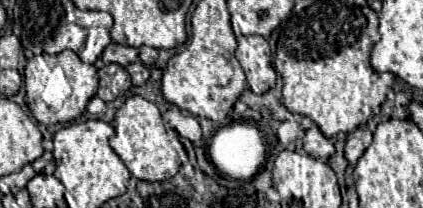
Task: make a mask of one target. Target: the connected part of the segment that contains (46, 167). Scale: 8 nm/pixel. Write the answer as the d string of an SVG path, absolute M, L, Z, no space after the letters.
M45 152L41 158L37 158L33 164L33 170L39 174L53 174L55 172L55 160L51 152Z

